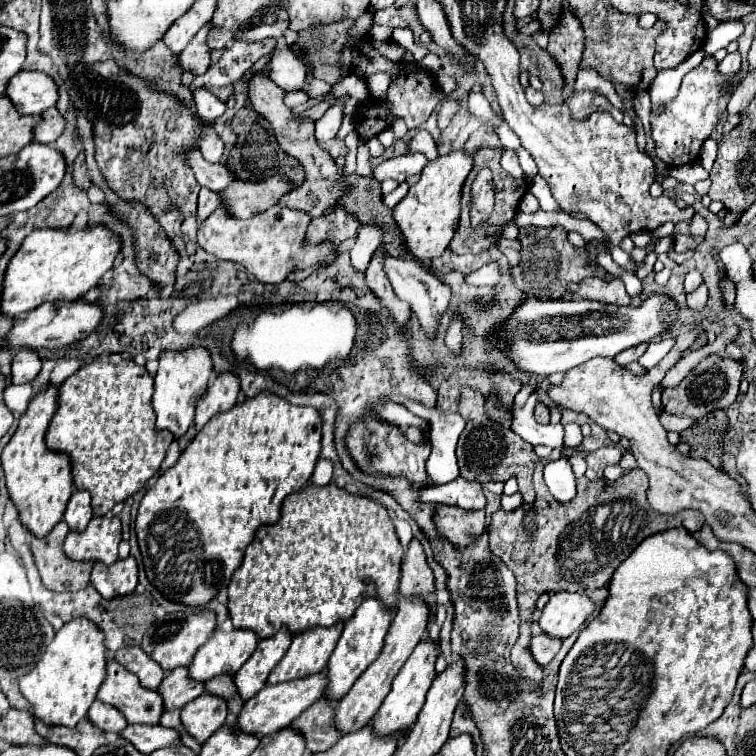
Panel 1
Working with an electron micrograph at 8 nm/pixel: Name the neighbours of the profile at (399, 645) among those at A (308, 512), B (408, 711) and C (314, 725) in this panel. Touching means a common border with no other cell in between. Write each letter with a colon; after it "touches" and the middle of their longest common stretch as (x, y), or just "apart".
A: touches (397, 603)
B: touches (394, 678)
C: touches (334, 722)

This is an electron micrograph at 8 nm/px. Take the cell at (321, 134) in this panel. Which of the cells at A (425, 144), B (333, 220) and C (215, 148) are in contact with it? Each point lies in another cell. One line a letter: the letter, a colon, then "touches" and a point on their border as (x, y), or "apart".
A: apart
B: apart
C: apart

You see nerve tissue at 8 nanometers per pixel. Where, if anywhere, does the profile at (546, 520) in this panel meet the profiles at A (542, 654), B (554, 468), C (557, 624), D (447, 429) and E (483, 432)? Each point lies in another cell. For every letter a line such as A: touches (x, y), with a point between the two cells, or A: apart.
A: touches (531, 655)
B: touches (548, 488)
C: touches (572, 591)
D: apart
E: touches (533, 506)

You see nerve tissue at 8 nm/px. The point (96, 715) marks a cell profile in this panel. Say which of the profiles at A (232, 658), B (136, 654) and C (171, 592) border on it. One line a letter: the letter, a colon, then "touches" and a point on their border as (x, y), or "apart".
A: apart
B: apart
C: apart

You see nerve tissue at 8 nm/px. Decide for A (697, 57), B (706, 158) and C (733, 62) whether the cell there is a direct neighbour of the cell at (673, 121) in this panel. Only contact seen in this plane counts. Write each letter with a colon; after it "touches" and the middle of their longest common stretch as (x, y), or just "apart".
A: touches (679, 85)
B: touches (701, 147)
C: touches (719, 73)

